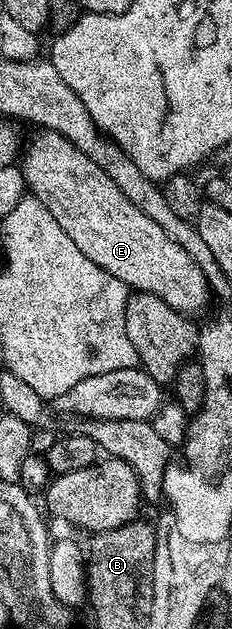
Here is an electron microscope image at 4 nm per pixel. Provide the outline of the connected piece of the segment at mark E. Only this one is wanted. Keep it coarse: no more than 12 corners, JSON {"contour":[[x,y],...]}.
{"contour":[[58,132],[24,182],[70,242],[185,314],[210,299],[194,258]]}

